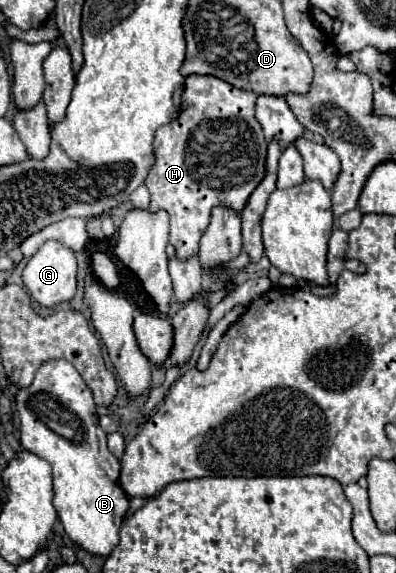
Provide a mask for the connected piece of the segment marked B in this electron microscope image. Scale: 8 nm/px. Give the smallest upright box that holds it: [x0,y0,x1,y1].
[16,361,130,557]

